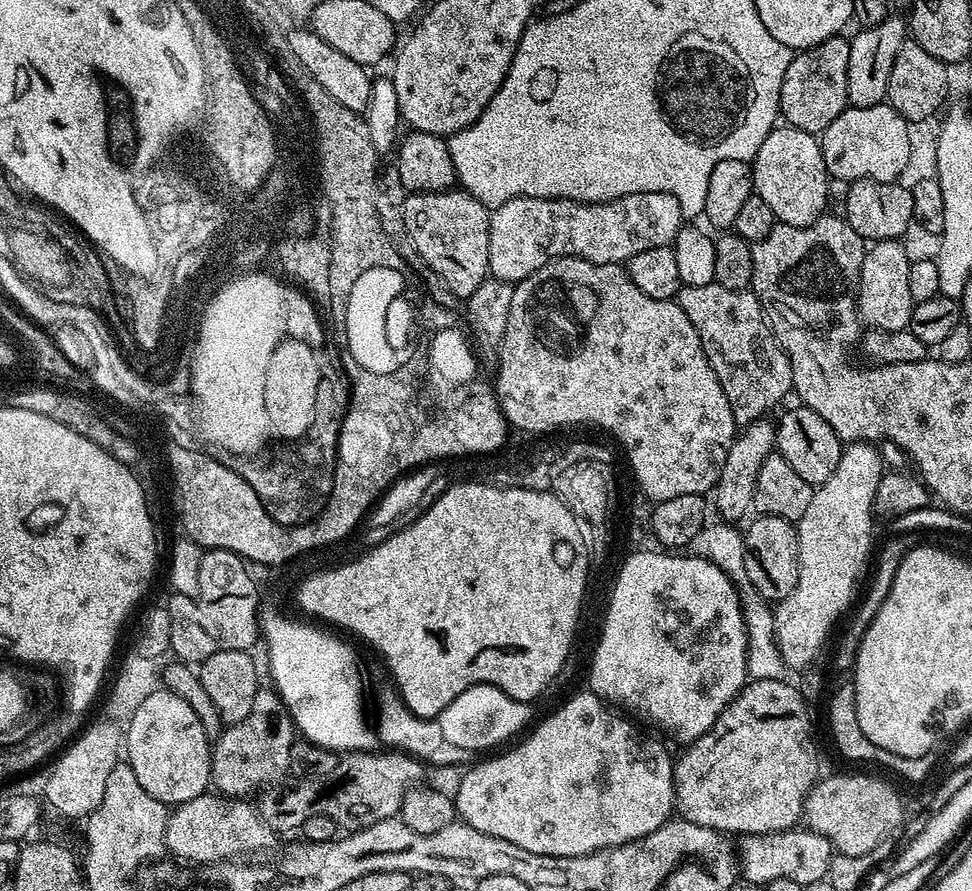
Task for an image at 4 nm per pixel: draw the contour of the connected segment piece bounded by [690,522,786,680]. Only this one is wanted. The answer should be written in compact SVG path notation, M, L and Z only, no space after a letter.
M732 522L715 523L705 523L704 528L698 530L698 534L694 534L690 545L691 555L704 556L710 562L714 562L714 566L721 568L732 579L732 584L740 595L740 609L744 611L746 617L746 634L748 635L746 666L748 667L749 677L753 680L785 679L786 665L776 645L776 631L772 625L773 605L764 600L762 594L758 594L758 590L754 590L750 578L746 574L743 531Z

